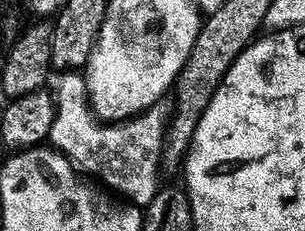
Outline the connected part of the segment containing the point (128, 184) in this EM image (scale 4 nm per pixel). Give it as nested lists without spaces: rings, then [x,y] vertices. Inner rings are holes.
[[[64,72],[57,78],[60,79],[56,82],[56,90],[54,89],[56,99],[54,124],[50,124],[50,132],[47,136],[51,149],[58,151],[59,154],[65,154],[79,173],[91,176],[97,183],[103,184],[109,191],[119,195],[121,199],[131,202],[133,206],[141,208],[148,206],[162,185],[160,170],[162,171],[164,157],[164,133],[168,130],[170,117],[169,103],[164,100],[155,102],[140,114],[128,117],[124,121],[101,121],[92,110],[83,73]]]

